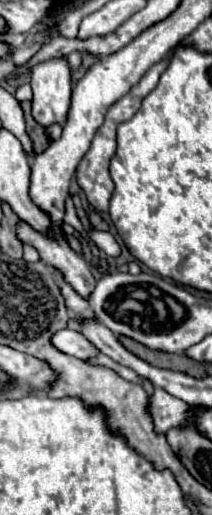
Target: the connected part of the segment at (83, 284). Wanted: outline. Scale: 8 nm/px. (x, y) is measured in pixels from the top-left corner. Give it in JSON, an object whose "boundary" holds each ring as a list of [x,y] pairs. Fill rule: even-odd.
{"boundary":[[[24,221],[18,225],[18,237],[22,239],[22,243],[34,245],[44,263],[60,269],[64,279],[74,287],[78,295],[82,295],[84,299],[92,295],[96,287],[96,277],[88,267],[88,263],[82,257],[78,257],[74,251],[70,251],[66,243],[54,239],[54,235],[38,235],[38,231],[34,231]]]}

